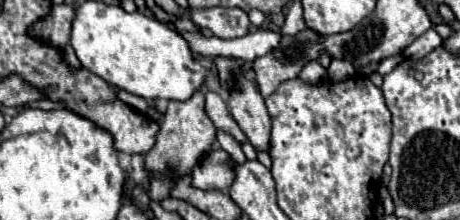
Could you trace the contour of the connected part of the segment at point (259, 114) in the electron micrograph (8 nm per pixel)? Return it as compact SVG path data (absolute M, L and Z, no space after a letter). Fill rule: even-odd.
M242 76L242 94L230 94L228 106L232 110L232 118L248 136L256 152L268 152L270 150L270 114L264 106L264 98L248 78Z

